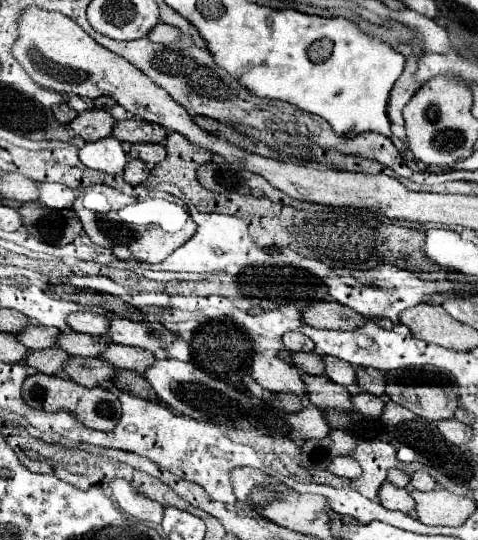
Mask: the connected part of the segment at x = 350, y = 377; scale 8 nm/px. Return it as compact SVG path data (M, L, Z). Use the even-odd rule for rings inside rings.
M323 357L325 363L325 377L329 377L333 383L339 383L343 387L355 383L355 369L347 361L339 361L335 357Z

